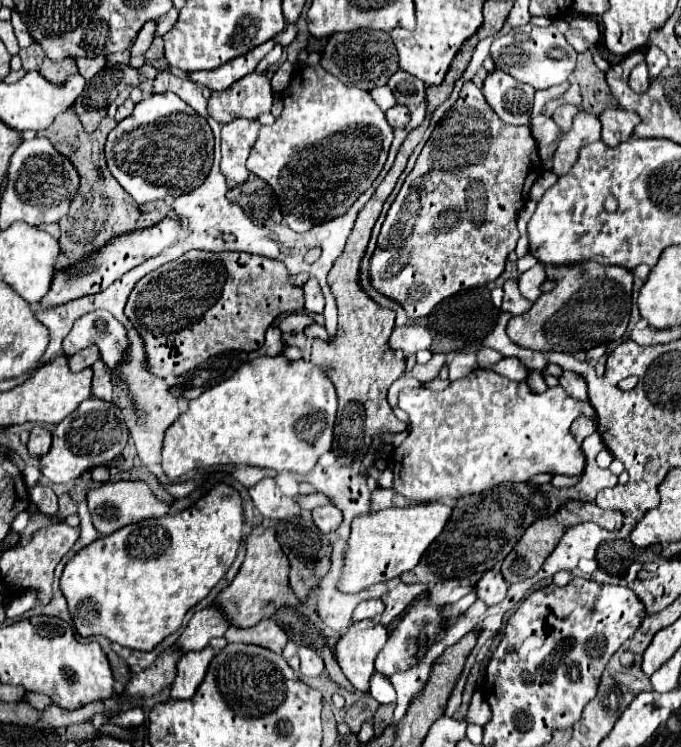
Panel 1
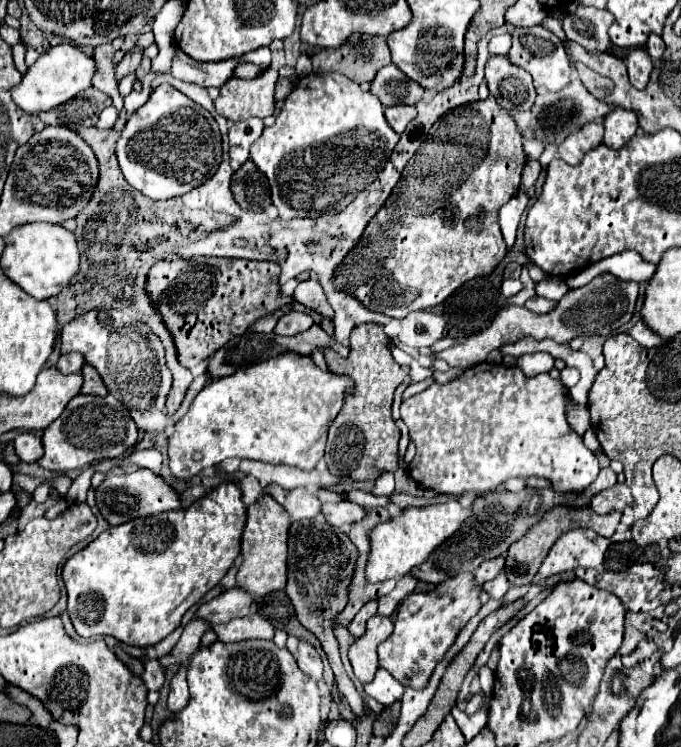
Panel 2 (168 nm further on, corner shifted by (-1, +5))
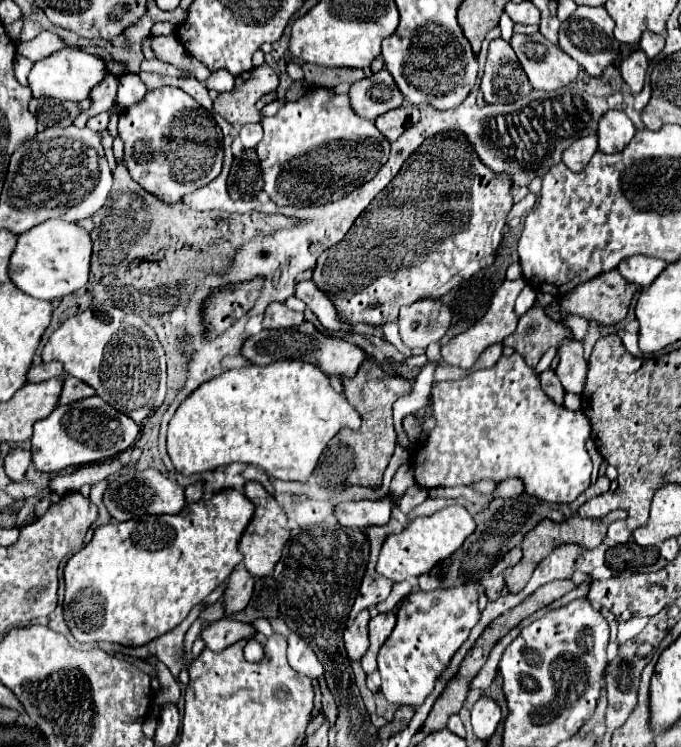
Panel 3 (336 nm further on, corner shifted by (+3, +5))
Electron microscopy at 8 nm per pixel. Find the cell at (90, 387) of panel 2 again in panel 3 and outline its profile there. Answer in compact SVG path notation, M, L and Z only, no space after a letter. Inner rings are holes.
M66 375L64 377L64 391L62 391L62 397L60 397L60 405L66 405L66 403L74 403L78 399L84 399L84 397L92 397L96 391L86 385L84 381L78 381L76 377L70 377Z

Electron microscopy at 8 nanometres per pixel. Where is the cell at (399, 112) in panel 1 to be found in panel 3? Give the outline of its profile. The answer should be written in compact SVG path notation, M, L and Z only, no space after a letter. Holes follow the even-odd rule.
M404 105L404 107L398 107L390 113L384 113L376 119L376 127L380 129L380 133L392 143L396 141L412 123L416 123L420 119L420 113L418 113L418 107L414 105Z

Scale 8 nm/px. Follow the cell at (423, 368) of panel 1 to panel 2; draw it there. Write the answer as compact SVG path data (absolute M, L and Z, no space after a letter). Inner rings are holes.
M604 273L600 277L594 277L588 285L580 287L580 289L570 289L560 301L558 305L546 313L546 315L536 315L526 307L516 307L516 305L506 305L502 309L498 309L494 321L490 323L490 327L482 329L480 333L474 333L470 337L466 337L462 343L454 343L452 347L440 351L438 355L432 355L434 359L440 357L444 359L450 367L460 367L460 369L470 369L478 363L486 361L486 355L492 349L500 349L506 343L516 343L522 337L532 335L534 339L554 339L558 343L566 343L572 341L574 337L588 337L588 335L604 335L610 337L614 333L618 333L618 329L622 325L626 325L632 319L634 307L636 307L636 299L638 299L638 283L634 281L620 281L610 273Z

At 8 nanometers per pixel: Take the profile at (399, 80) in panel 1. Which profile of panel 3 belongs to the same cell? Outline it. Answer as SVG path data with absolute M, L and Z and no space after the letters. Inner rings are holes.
M386 69L352 83L350 101L360 117L376 121L382 113L402 105L402 93Z

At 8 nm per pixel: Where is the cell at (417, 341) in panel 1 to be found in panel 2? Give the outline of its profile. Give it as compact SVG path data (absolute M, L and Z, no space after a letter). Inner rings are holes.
M414 311L400 321L400 341L408 347L430 347L444 335L446 321L430 311Z

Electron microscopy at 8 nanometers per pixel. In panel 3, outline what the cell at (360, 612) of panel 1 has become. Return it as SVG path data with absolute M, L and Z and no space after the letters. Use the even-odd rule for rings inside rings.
M364 609L358 613L354 623L344 631L344 645L350 661L360 661L360 657L368 649L368 621L370 621L370 613L368 609Z

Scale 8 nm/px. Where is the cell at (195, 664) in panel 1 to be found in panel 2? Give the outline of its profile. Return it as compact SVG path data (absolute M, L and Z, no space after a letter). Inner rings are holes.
M186 665L180 667L180 671L176 673L176 677L170 683L170 695L168 695L168 709L172 713L182 711L188 705L188 683L186 683Z

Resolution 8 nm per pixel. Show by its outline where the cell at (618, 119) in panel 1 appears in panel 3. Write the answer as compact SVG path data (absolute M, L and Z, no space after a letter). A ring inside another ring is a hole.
M608 111L598 123L598 149L602 153L620 153L630 143L634 133L636 129L626 113Z

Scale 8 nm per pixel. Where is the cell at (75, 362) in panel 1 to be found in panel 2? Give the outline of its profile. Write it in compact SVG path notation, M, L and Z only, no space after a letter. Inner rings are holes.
M68 353L68 355L62 355L56 363L58 371L64 373L64 375L70 375L70 373L80 373L84 365L84 359L80 357L80 353Z

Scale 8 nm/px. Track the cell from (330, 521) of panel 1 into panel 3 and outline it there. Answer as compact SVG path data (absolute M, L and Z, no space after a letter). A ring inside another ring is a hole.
M388 497L378 501L356 501L356 503L338 503L334 505L334 517L342 527L370 527L386 525L390 519L392 501Z

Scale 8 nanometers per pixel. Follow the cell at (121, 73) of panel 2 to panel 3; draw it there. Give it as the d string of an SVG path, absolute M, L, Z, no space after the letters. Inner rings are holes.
M106 73L106 77L92 89L90 93L90 99L92 99L92 105L88 111L82 111L74 125L76 127L84 127L88 117L92 115L98 115L102 111L110 111L110 107L114 105L114 99L116 99L116 91L118 91L118 83L120 83L120 75L114 75L114 73Z

